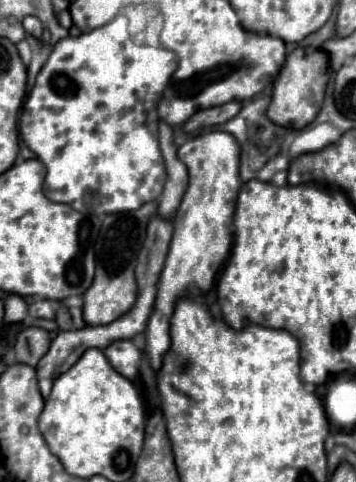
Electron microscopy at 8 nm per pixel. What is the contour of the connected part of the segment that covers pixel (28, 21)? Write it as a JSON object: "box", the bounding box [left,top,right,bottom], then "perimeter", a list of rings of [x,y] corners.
{"box":[23,17,43,39],"perimeter":[[[25,17],[25,21],[23,21],[23,27],[25,27],[25,31],[27,31],[29,35],[33,35],[35,39],[41,39],[43,25],[41,25],[41,21],[39,21],[37,17]]]}

